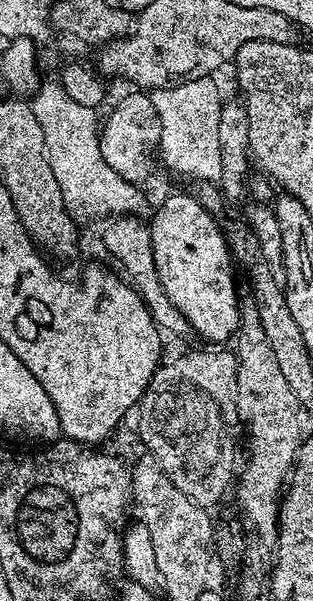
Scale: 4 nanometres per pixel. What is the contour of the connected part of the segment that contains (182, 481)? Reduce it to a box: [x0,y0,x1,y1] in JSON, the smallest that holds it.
[136,348,239,508]

